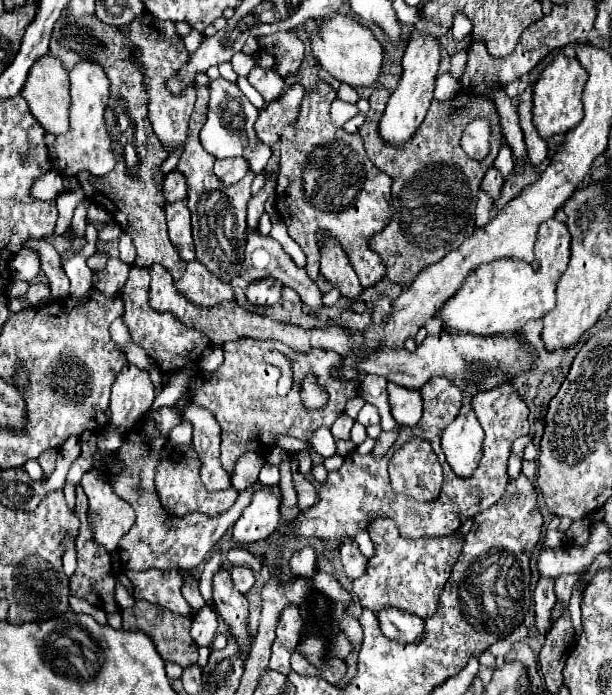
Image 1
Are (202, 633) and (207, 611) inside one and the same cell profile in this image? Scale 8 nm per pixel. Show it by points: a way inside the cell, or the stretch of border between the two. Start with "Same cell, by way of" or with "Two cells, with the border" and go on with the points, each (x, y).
Same cell, by way of (205, 632)

